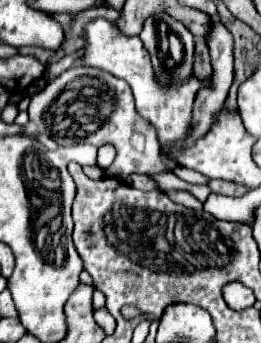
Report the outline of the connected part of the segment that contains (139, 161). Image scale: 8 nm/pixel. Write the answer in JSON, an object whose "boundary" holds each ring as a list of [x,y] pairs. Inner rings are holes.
{"boundary":[[[73,67],[63,75],[51,79],[45,89],[31,97],[29,119],[37,133],[49,135],[59,145],[91,143],[95,147],[113,145],[117,157],[107,169],[107,175],[127,179],[133,173],[155,175],[171,171],[161,161],[159,143],[155,139],[155,129],[151,123],[139,119],[131,99],[131,89],[121,79],[111,77],[105,71],[91,67]]]}

